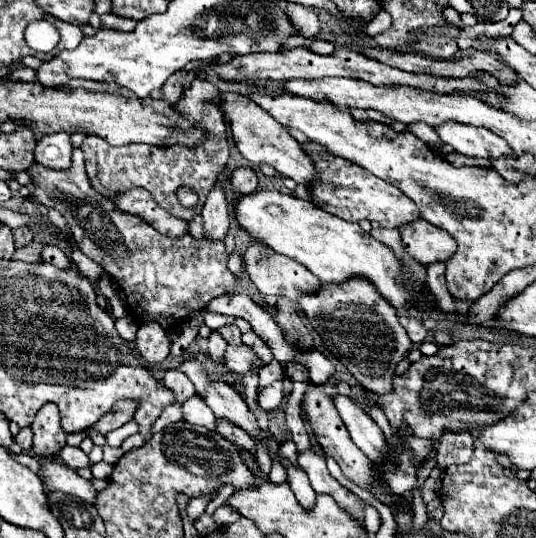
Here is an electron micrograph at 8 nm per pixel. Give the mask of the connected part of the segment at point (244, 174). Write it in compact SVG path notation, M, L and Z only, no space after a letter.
M237 168L231 174L231 184L235 194L251 194L257 190L257 174L253 168Z

